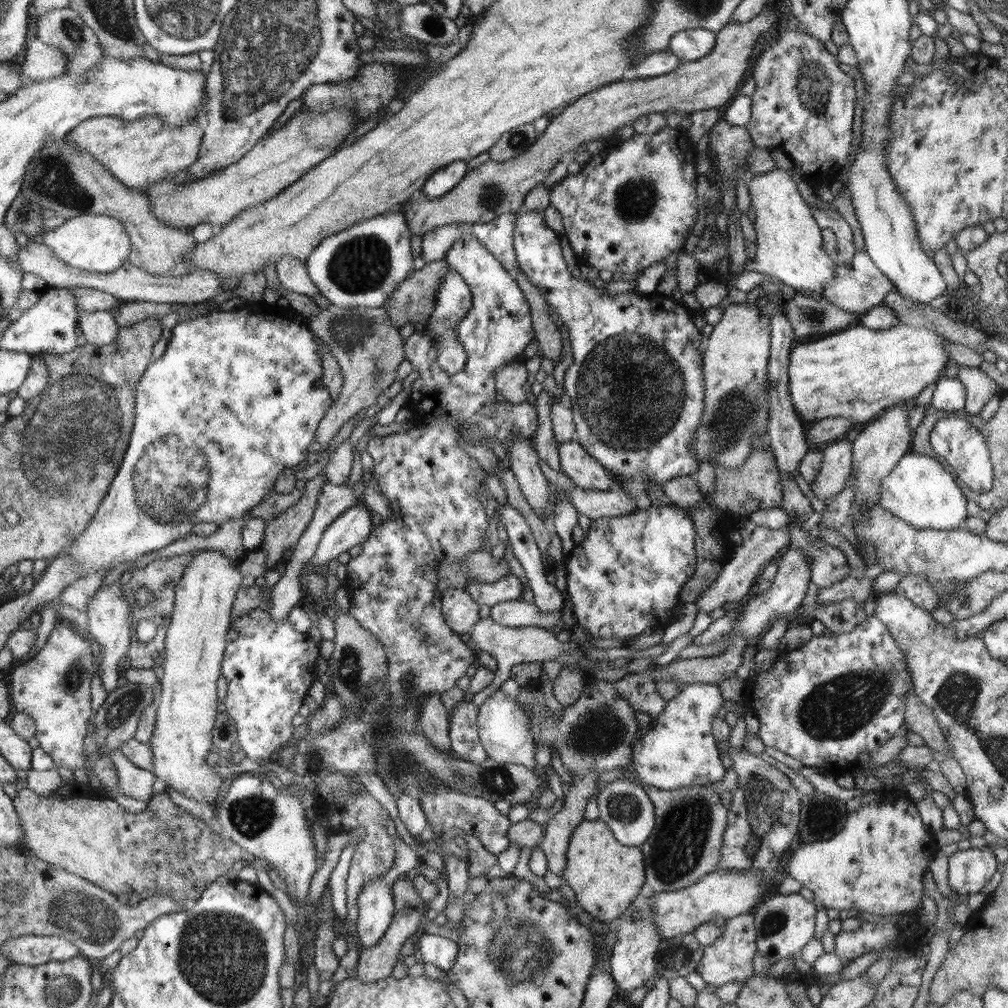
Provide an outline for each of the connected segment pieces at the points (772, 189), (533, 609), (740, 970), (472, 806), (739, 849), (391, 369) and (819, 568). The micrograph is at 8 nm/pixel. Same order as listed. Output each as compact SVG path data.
M773 169L768 173L754 175L748 180L748 190L751 195L751 209L755 210L754 226L757 239L753 245L754 259L746 269L756 270L764 274L775 276L784 284L798 290L820 292L834 276L837 262L823 249L821 228L812 216L811 208L798 192L796 184L792 181L790 171Z
M522 599L499 602L490 609L489 617L501 625L509 627L535 626L551 628L562 624L562 613L540 612L538 607Z
M745 913L719 925L721 935L712 944L703 946L703 957L696 966L696 972L707 985L717 988L729 983L744 983L748 977L754 975L752 958L756 954L757 944L753 916Z
M437 783L433 792L427 792L420 800L422 810L425 812L428 822L441 838L446 831L456 827L466 831L470 836L478 837L484 849L494 855L510 848L508 830L511 825L506 815L500 814L493 802L478 796L468 796L463 792L456 792L443 784Z
M729 742L718 744L728 750L730 758L733 760L732 768L738 776L738 787L733 791L732 803L728 806L727 826L722 840L722 851L720 851L720 863L716 870L726 870L726 872L746 872L746 870L758 870L762 872L764 880L763 888L758 895L758 903L766 902L763 899L774 887L779 887L780 879L783 878L784 867L787 858L792 854L792 849L797 844L796 834L800 824L801 794L792 785L788 777L776 767L764 761L759 755L753 755L746 749L730 749Z
M326 306L325 310L320 309L317 315L308 318L308 327L328 346L343 375L340 395L322 418L313 440L326 448L330 440L338 435L340 428L358 415L362 408L372 412L380 395L396 381L398 367L404 361L404 339L399 328L389 321L383 307Z
M795 516L791 520L786 526L791 530L790 547L802 551L807 556L810 581L819 589L828 588L853 573L840 549L827 545L822 539L817 540L812 532L802 530L799 517Z

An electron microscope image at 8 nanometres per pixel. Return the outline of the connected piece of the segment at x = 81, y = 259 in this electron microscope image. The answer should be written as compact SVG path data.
M85 214L67 218L56 229L44 230L40 238L40 242L51 248L62 262L95 273L114 272L129 260L131 251L131 242L122 223L108 215Z

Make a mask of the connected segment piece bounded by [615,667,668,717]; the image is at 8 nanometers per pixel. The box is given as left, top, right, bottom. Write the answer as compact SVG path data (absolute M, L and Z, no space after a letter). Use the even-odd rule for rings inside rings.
M649 667L642 673L628 673L615 682L615 690L637 712L657 717L668 701L660 697L660 693L656 690L656 683L653 682L651 675L652 670L653 667Z

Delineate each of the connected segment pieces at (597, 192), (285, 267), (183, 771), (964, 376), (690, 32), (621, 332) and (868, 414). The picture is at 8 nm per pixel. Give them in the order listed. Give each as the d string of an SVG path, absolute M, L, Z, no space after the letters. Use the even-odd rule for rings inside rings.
M666 126L656 134L634 133L633 137L624 140L614 150L610 150L608 156L604 158L604 162L600 166L592 168L590 163L588 163L588 166L584 164L581 171L575 176L567 174L561 181L554 183L548 190L548 205L554 206L562 216L562 223L565 230L564 236L568 239L576 255L576 264L588 264L588 266L592 266L592 268L596 268L599 271L609 270L611 273L624 272L624 274L630 274L630 278L636 278L638 275L641 275L641 272L649 264L664 261L671 252L675 251L677 254L682 252L688 237L688 229L694 226L696 216L698 216L698 204L696 203L696 178L698 173L695 169L697 155L696 144L688 137L686 131Z
M284 255L275 264L275 268L282 287L311 299L319 293L318 287L309 277L304 260Z
M200 549L193 556L174 587L173 615L165 638L164 674L160 679L156 726L148 744L153 752L152 772L156 778L186 798L216 806L224 781L206 763L206 756L213 751L212 731L218 714L216 682L221 677L226 634L243 576L238 561L233 563L233 559L219 550Z
M961 367L957 375L966 389L966 402L964 414L978 415L982 407L996 395L998 384L984 374L984 371L976 368Z
M705 28L686 29L671 36L669 50L685 61L695 61L714 48L715 38L715 32Z
M522 210L515 220L514 229L514 250L516 253L519 268L527 276L527 279L541 292L541 295L549 306L556 308L563 324L568 328L571 340L572 366L566 370L562 388L566 392L566 403L571 410L575 427L575 440L586 449L607 471L615 476L615 489L619 488L626 492L630 498L637 502L639 496L648 498L650 486L658 484L662 488L666 480L677 476L694 475L699 469L699 462L691 449L693 446L694 435L700 427L700 419L704 413L704 380L702 378L703 354L700 350L702 340L702 331L694 325L694 311L691 311L685 303L678 303L672 297L663 295L658 291L653 295L638 295L635 291L619 293L617 295L608 295L604 293L602 287L597 288L589 280L576 280L571 275L571 268L566 265L560 248L560 236L546 225L543 213Z
M899 323L895 327L891 326L886 330L870 330L865 326L860 324L855 324L854 326L846 327L841 331L830 335L829 337L820 338L816 341L810 341L808 343L795 343L794 347L791 349L790 353L790 366L788 366L788 377L790 377L790 397L792 398L792 405L794 411L798 413L798 417L803 421L816 422L826 418L846 418L850 420L851 425L864 424L870 422L870 420L876 419L886 407L894 404L909 404L911 405L915 399L920 395L920 393L931 384L936 384L944 370L946 371L949 367L951 360L950 354L946 351L945 344L948 340L939 333L930 330L929 328L924 328L923 326L908 326L906 324Z

